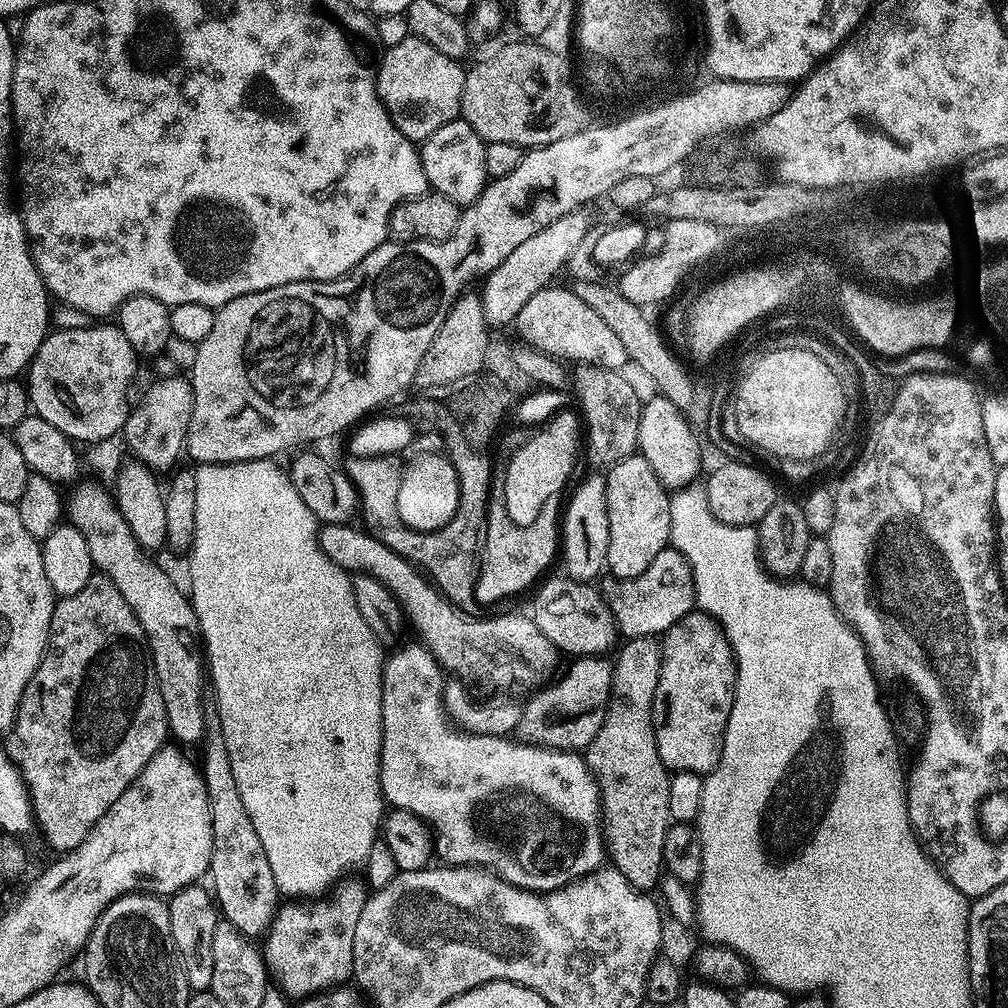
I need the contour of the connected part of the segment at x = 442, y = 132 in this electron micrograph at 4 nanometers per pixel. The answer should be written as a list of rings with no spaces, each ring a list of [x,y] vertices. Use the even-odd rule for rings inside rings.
[[[462,118],[446,122],[430,138],[419,145],[422,170],[428,179],[428,187],[435,195],[450,198],[450,202],[467,206],[472,204],[490,177],[486,170],[485,140]]]

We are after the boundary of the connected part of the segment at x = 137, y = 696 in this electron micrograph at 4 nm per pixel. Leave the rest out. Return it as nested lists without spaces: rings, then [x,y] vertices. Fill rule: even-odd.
[[[94,574],[78,594],[61,596],[54,606],[54,614],[50,618],[50,634],[48,635],[48,648],[44,652],[42,662],[38,670],[34,670],[34,678],[26,686],[22,694],[22,702],[18,706],[16,720],[12,724],[12,731],[7,737],[6,751],[11,759],[24,775],[24,784],[28,787],[28,796],[32,799],[32,813],[38,830],[48,838],[49,842],[57,848],[57,853],[67,854],[75,850],[79,844],[92,832],[92,828],[102,817],[122,798],[122,794],[134,781],[140,778],[140,771],[154,758],[154,754],[160,748],[165,747],[169,739],[168,719],[166,718],[166,706],[162,702],[160,683],[156,677],[156,671],[152,665],[152,657],[146,643],[146,637],[130,602],[122,598],[118,586],[106,575]]]

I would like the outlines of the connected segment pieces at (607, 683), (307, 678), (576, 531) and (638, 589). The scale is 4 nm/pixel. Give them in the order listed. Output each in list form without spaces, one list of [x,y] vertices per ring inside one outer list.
[[[599,655],[573,659],[565,676],[557,675],[549,688],[544,688],[537,696],[530,697],[528,704],[523,705],[519,735],[527,743],[539,744],[545,748],[587,749],[604,725],[604,717],[608,715],[608,704],[612,698],[614,664],[611,659],[604,659],[608,658]]]
[[[269,458],[269,459],[266,459],[266,460],[243,460],[243,461],[242,461],[242,462],[234,462],[234,463],[233,463],[233,464],[196,464],[196,465],[195,465],[195,468],[194,468],[194,486],[195,486],[195,487],[196,487],[196,489],[197,489],[197,490],[198,490],[198,499],[197,499],[197,505],[198,505],[198,507],[196,507],[196,508],[195,508],[195,509],[194,509],[194,538],[193,538],[193,539],[192,539],[192,547],[191,547],[191,549],[190,549],[190,555],[189,555],[189,556],[188,556],[188,557],[187,557],[187,559],[188,559],[188,558],[189,558],[189,560],[188,560],[188,580],[189,580],[189,582],[190,582],[190,583],[192,583],[192,592],[191,592],[191,591],[190,591],[190,599],[191,599],[191,602],[192,602],[192,609],[193,609],[193,610],[194,610],[194,614],[195,614],[195,615],[196,615],[196,620],[197,620],[197,622],[199,622],[199,623],[200,623],[200,635],[201,635],[201,637],[202,637],[202,648],[203,648],[203,651],[204,651],[204,652],[205,652],[205,653],[206,653],[206,668],[207,668],[207,671],[208,671],[208,672],[209,672],[209,673],[210,673],[210,688],[211,688],[211,691],[212,691],[212,688],[213,688],[213,690],[214,690],[214,691],[216,691],[216,697],[214,697],[214,703],[215,703],[215,705],[216,705],[216,708],[217,708],[217,709],[218,709],[218,710],[219,710],[219,712],[220,712],[220,721],[221,721],[221,722],[222,722],[222,734],[223,734],[223,735],[224,735],[224,737],[225,737],[225,738],[226,738],[226,750],[227,750],[227,751],[228,751],[228,753],[229,753],[229,754],[230,754],[230,770],[234,770],[234,782],[238,782],[238,794],[242,794],[242,806],[246,806],[246,814],[250,814],[250,822],[254,822],[254,831],[256,831],[256,832],[257,832],[257,834],[258,834],[258,838],[259,838],[259,840],[260,840],[260,841],[262,841],[262,850],[266,850],[266,859],[267,859],[267,860],[268,860],[268,861],[270,861],[270,870],[271,870],[271,872],[273,872],[273,874],[274,874],[274,882],[275,882],[275,883],[276,883],[276,891],[277,891],[277,893],[280,893],[280,894],[283,894],[283,895],[284,895],[284,892],[285,892],[285,894],[286,894],[286,895],[288,895],[288,898],[294,898],[294,897],[290,897],[290,896],[316,896],[316,895],[318,895],[318,894],[319,894],[319,892],[324,892],[324,891],[326,891],[326,890],[327,890],[327,888],[328,888],[328,887],[330,887],[330,886],[331,886],[331,884],[334,884],[334,885],[333,885],[333,886],[336,886],[336,885],[339,885],[339,884],[340,884],[340,883],[341,883],[341,881],[343,881],[343,880],[344,880],[344,879],[345,879],[345,877],[343,877],[343,876],[344,876],[344,872],[348,872],[348,871],[350,871],[350,870],[351,870],[351,868],[356,868],[356,869],[359,869],[359,868],[360,868],[360,867],[361,867],[361,865],[363,865],[363,862],[364,862],[364,859],[366,859],[366,857],[368,857],[368,855],[369,855],[369,854],[370,854],[370,846],[374,846],[374,842],[375,842],[375,841],[376,841],[376,840],[377,840],[377,838],[378,838],[378,833],[379,833],[379,832],[380,832],[380,831],[381,831],[381,828],[382,828],[382,821],[383,821],[383,819],[384,819],[384,817],[385,817],[385,815],[386,815],[386,801],[385,801],[385,799],[384,799],[384,791],[382,791],[382,789],[381,789],[381,788],[380,788],[380,755],[381,755],[381,754],[382,754],[382,738],[383,738],[383,737],[384,737],[384,727],[383,727],[383,726],[382,726],[382,682],[383,682],[383,681],[384,681],[384,662],[385,662],[385,659],[386,659],[386,652],[383,652],[383,650],[382,650],[382,649],[380,649],[380,644],[382,644],[382,640],[381,640],[381,637],[379,637],[379,636],[377,636],[377,634],[376,634],[376,632],[375,632],[375,630],[374,630],[374,629],[372,629],[372,628],[371,628],[371,627],[370,627],[370,625],[368,625],[368,623],[367,623],[367,622],[366,622],[366,618],[362,618],[362,613],[360,613],[360,612],[359,612],[359,610],[358,610],[358,602],[354,602],[354,590],[353,590],[353,589],[352,589],[352,576],[351,576],[351,575],[349,575],[349,573],[347,573],[347,572],[345,572],[345,571],[344,571],[344,569],[342,569],[342,568],[339,568],[339,567],[338,567],[338,566],[337,566],[337,564],[335,564],[335,563],[334,563],[334,562],[330,562],[330,558],[326,558],[326,554],[322,554],[322,550],[321,550],[321,549],[320,549],[320,544],[319,544],[319,543],[318,543],[318,542],[317,542],[317,540],[316,540],[316,533],[317,533],[317,531],[318,531],[318,521],[317,521],[317,518],[316,518],[316,516],[315,516],[315,514],[314,514],[314,513],[312,513],[312,512],[311,512],[311,510],[310,510],[310,509],[308,509],[308,508],[307,508],[307,506],[306,506],[306,503],[304,503],[304,502],[302,502],[302,498],[300,498],[300,497],[299,497],[299,494],[298,494],[298,491],[296,491],[296,490],[295,490],[295,488],[294,488],[294,486],[293,486],[293,485],[292,485],[292,482],[291,482],[291,478],[290,478],[290,476],[289,476],[289,473],[288,473],[288,472],[287,472],[287,471],[285,471],[285,469],[284,469],[284,468],[282,468],[282,469],[280,469],[280,468],[279,468],[279,466],[278,466],[278,465],[276,465],[276,463],[277,463],[277,461],[276,461],[276,460],[275,460],[275,459],[272,459],[272,458]]]
[[[603,475],[600,476],[588,476],[580,485],[576,488],[576,493],[572,497],[567,497],[566,507],[562,512],[562,560],[564,556],[564,564],[568,569],[566,569],[567,575],[573,580],[583,580],[585,582],[595,581],[596,575],[601,571],[605,571],[608,562],[608,543],[610,542],[610,526],[608,525],[608,511],[606,510],[606,479]]]
[[[671,546],[664,548],[662,554],[658,554],[658,558],[654,558],[654,562],[650,562],[650,566],[646,566],[646,570],[642,570],[642,574],[638,574],[638,578],[630,578],[629,580],[608,578],[608,581],[602,584],[602,595],[607,600],[608,608],[616,620],[619,635],[624,638],[633,636],[659,637],[667,632],[670,626],[678,623],[685,614],[693,611],[696,603],[692,567],[686,562],[684,555]]]

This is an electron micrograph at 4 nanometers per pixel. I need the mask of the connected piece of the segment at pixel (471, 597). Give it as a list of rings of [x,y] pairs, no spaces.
[[[399,459],[395,464],[353,464],[351,460],[347,461],[346,473],[358,493],[358,512],[359,515],[364,515],[363,527],[378,542],[397,552],[403,560],[410,560],[423,569],[431,583],[444,593],[451,604],[464,612],[475,613],[478,608],[476,579],[480,573],[488,525],[488,503],[484,501],[484,484],[490,486],[492,478],[464,480],[464,504],[458,502],[457,512],[449,524],[436,532],[416,532],[402,523],[398,506],[392,508],[392,500],[388,500],[388,496],[392,496],[392,488],[399,488],[396,477],[401,471],[402,464]]]

